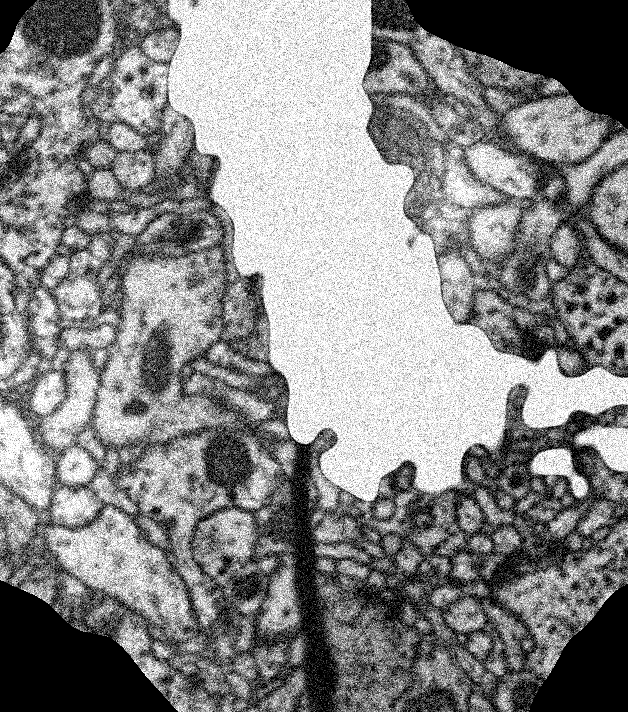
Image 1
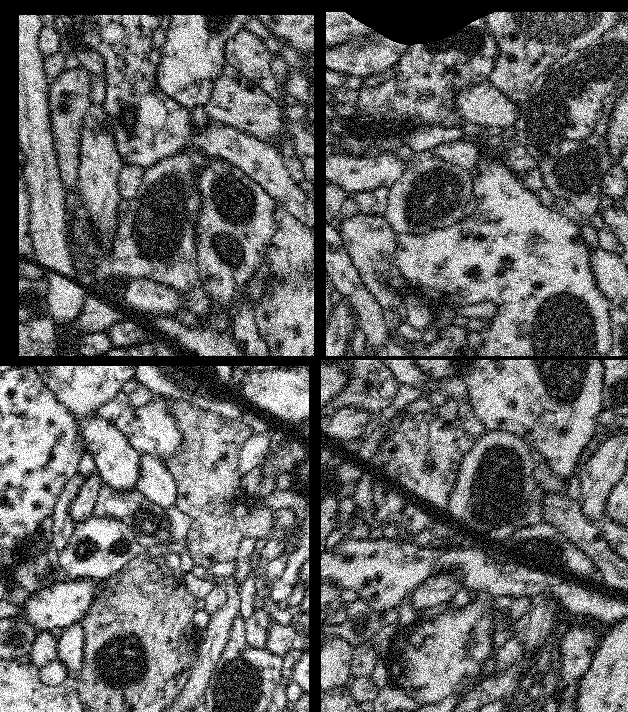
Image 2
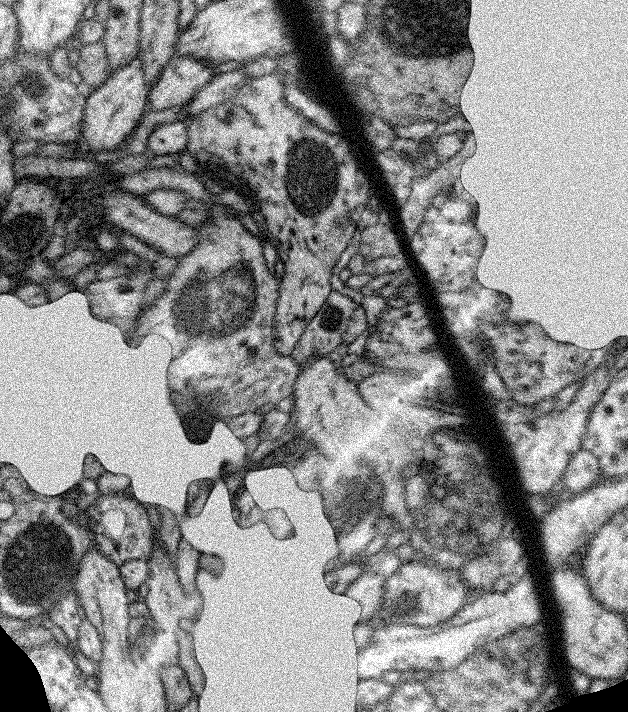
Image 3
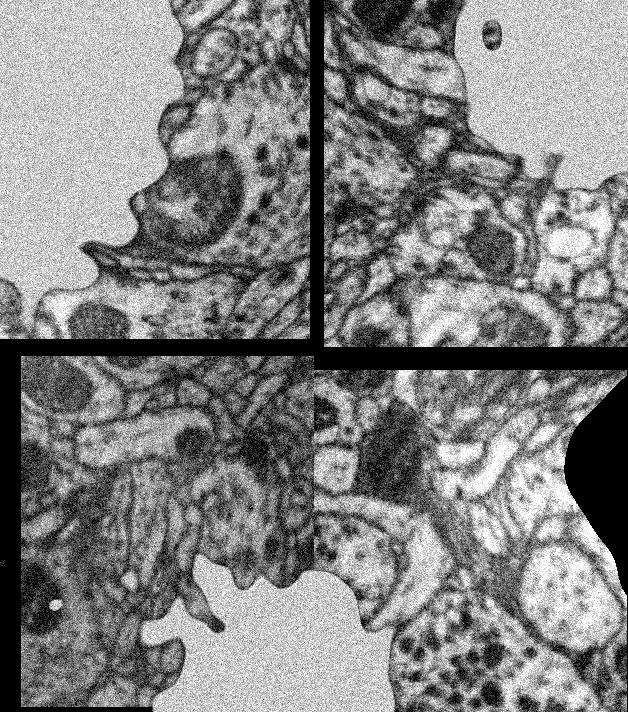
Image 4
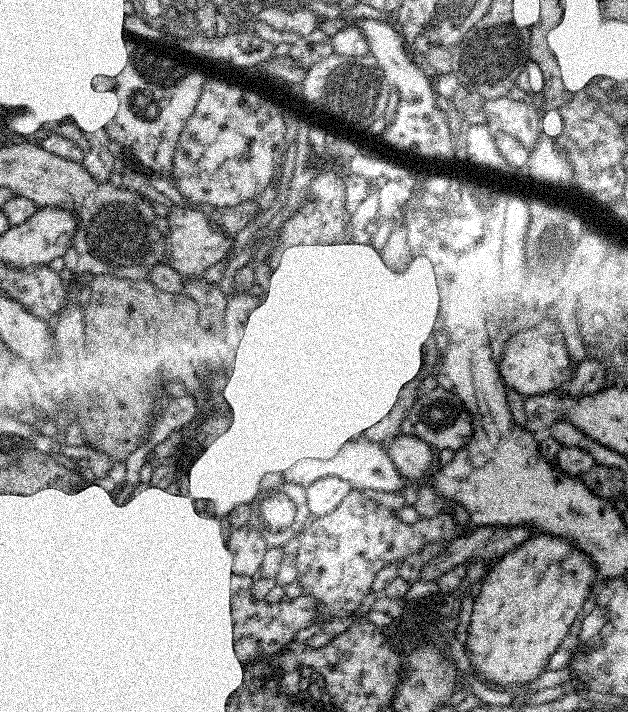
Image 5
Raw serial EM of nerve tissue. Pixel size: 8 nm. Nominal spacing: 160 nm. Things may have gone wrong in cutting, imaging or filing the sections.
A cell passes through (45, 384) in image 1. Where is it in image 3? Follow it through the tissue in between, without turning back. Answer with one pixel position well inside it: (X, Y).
(170, 235)

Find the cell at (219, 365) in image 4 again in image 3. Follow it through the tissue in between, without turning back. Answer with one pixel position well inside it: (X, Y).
(374, 242)

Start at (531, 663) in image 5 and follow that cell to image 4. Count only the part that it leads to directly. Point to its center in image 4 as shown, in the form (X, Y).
(567, 603)

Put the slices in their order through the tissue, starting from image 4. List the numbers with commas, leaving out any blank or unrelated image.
4, 3, 1, 2, 5

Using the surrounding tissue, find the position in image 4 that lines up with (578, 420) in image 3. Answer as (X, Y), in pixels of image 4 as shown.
(421, 585)

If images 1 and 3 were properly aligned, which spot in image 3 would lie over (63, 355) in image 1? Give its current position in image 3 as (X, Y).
(118, 240)

